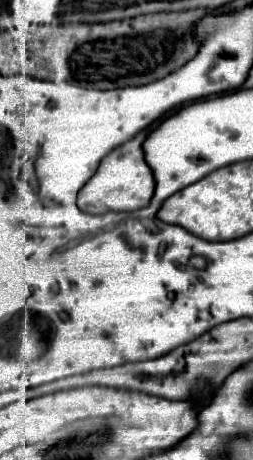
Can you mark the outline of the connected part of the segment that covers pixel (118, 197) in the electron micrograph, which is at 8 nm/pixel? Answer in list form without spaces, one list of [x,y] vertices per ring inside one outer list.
[[[137,133],[127,143],[115,147],[113,153],[109,153],[109,157],[101,159],[97,173],[79,191],[77,207],[81,211],[91,215],[101,215],[109,211],[137,211],[151,201],[155,181],[149,165],[143,159],[143,149],[141,149],[143,139],[145,139],[145,133]]]

